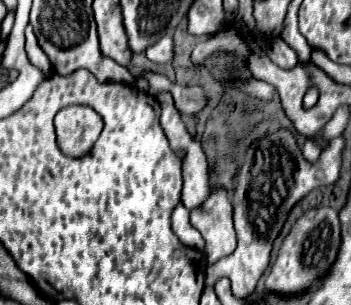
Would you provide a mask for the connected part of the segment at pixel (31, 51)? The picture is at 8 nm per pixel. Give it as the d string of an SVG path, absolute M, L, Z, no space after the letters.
M30 25L26 27L26 53L28 53L28 59L30 59L32 65L40 67L46 75L52 75L52 63L48 61L46 53L40 49L40 45L36 41L36 35L32 33Z

